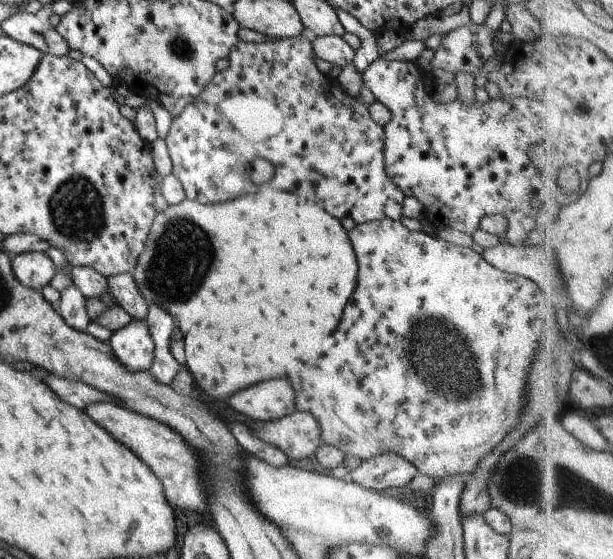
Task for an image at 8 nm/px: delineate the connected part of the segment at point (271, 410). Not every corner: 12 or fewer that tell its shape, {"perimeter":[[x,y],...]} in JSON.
{"perimeter":[[287,380],[253,384],[225,401],[260,423],[294,411]]}

